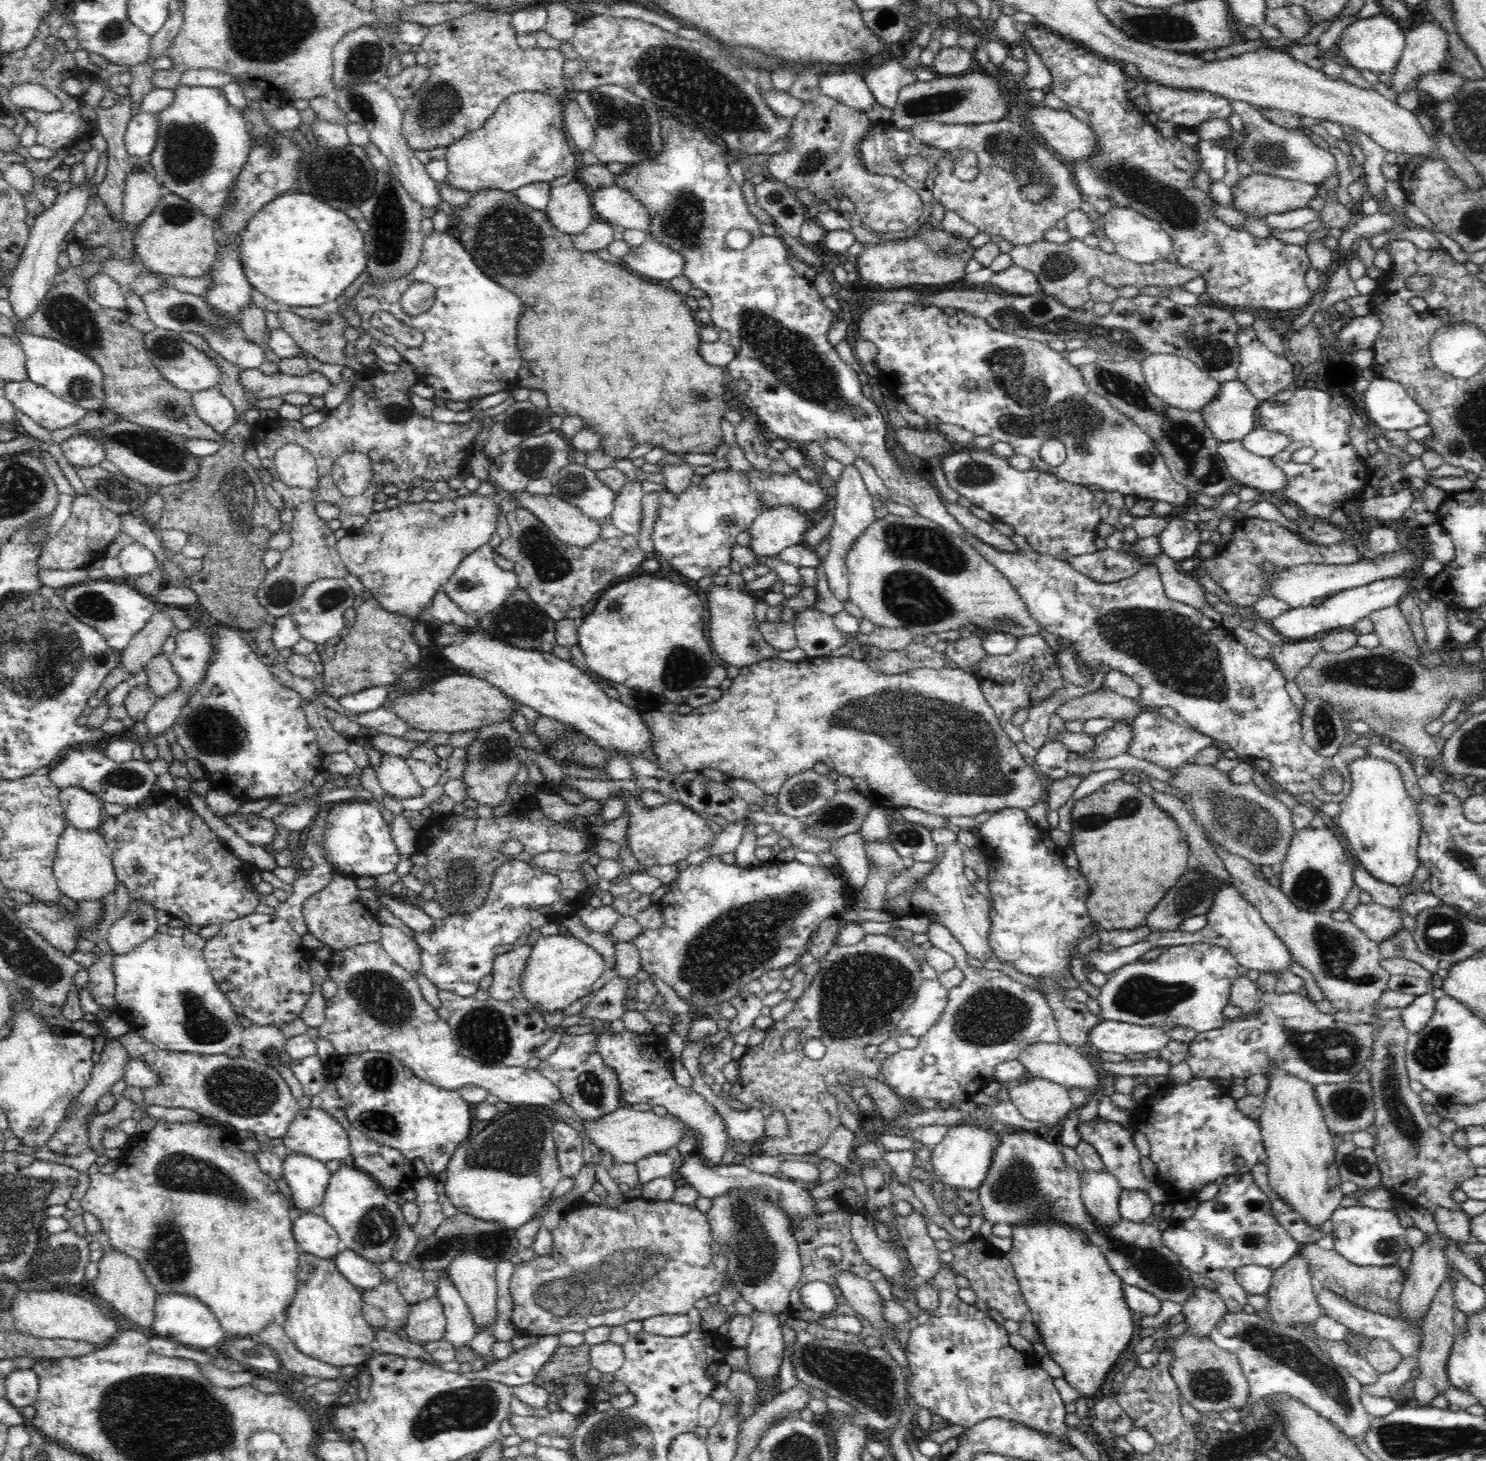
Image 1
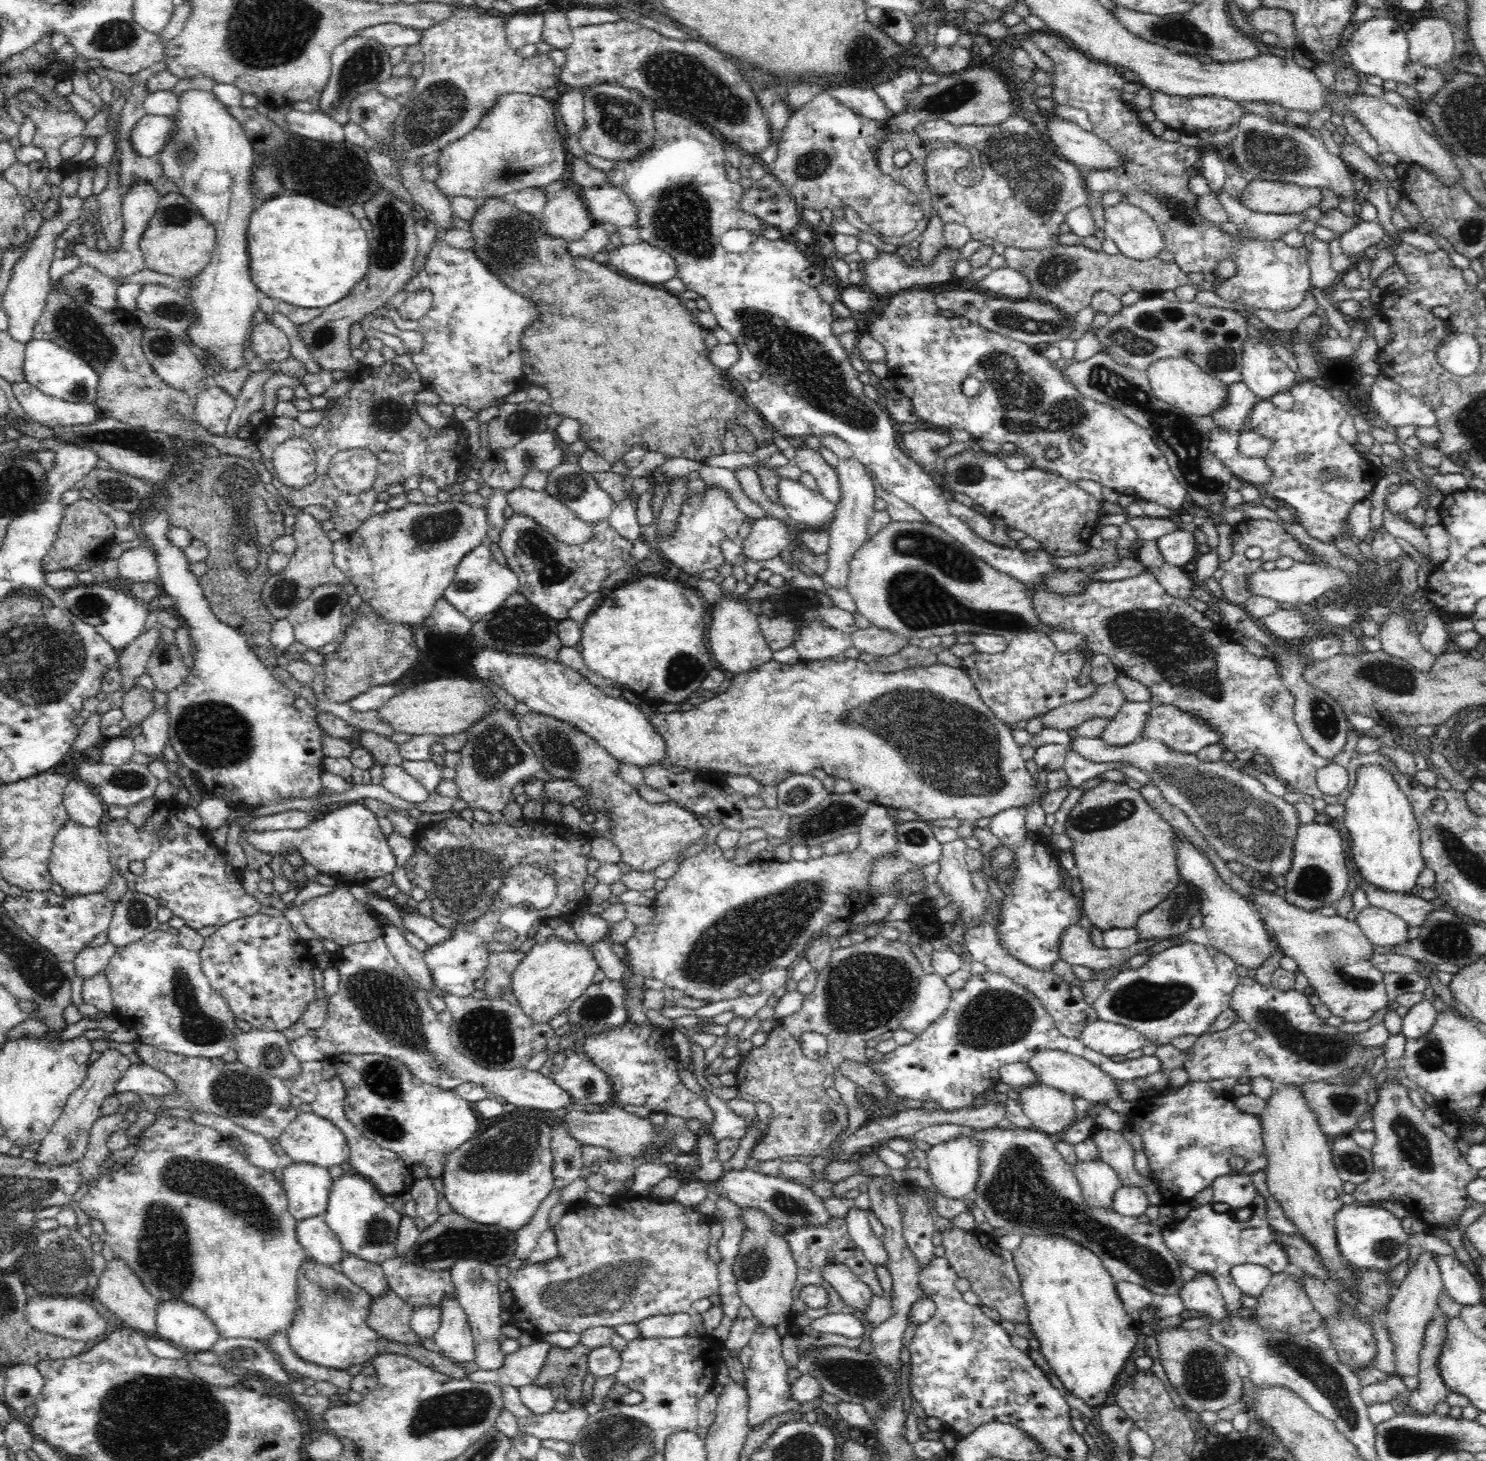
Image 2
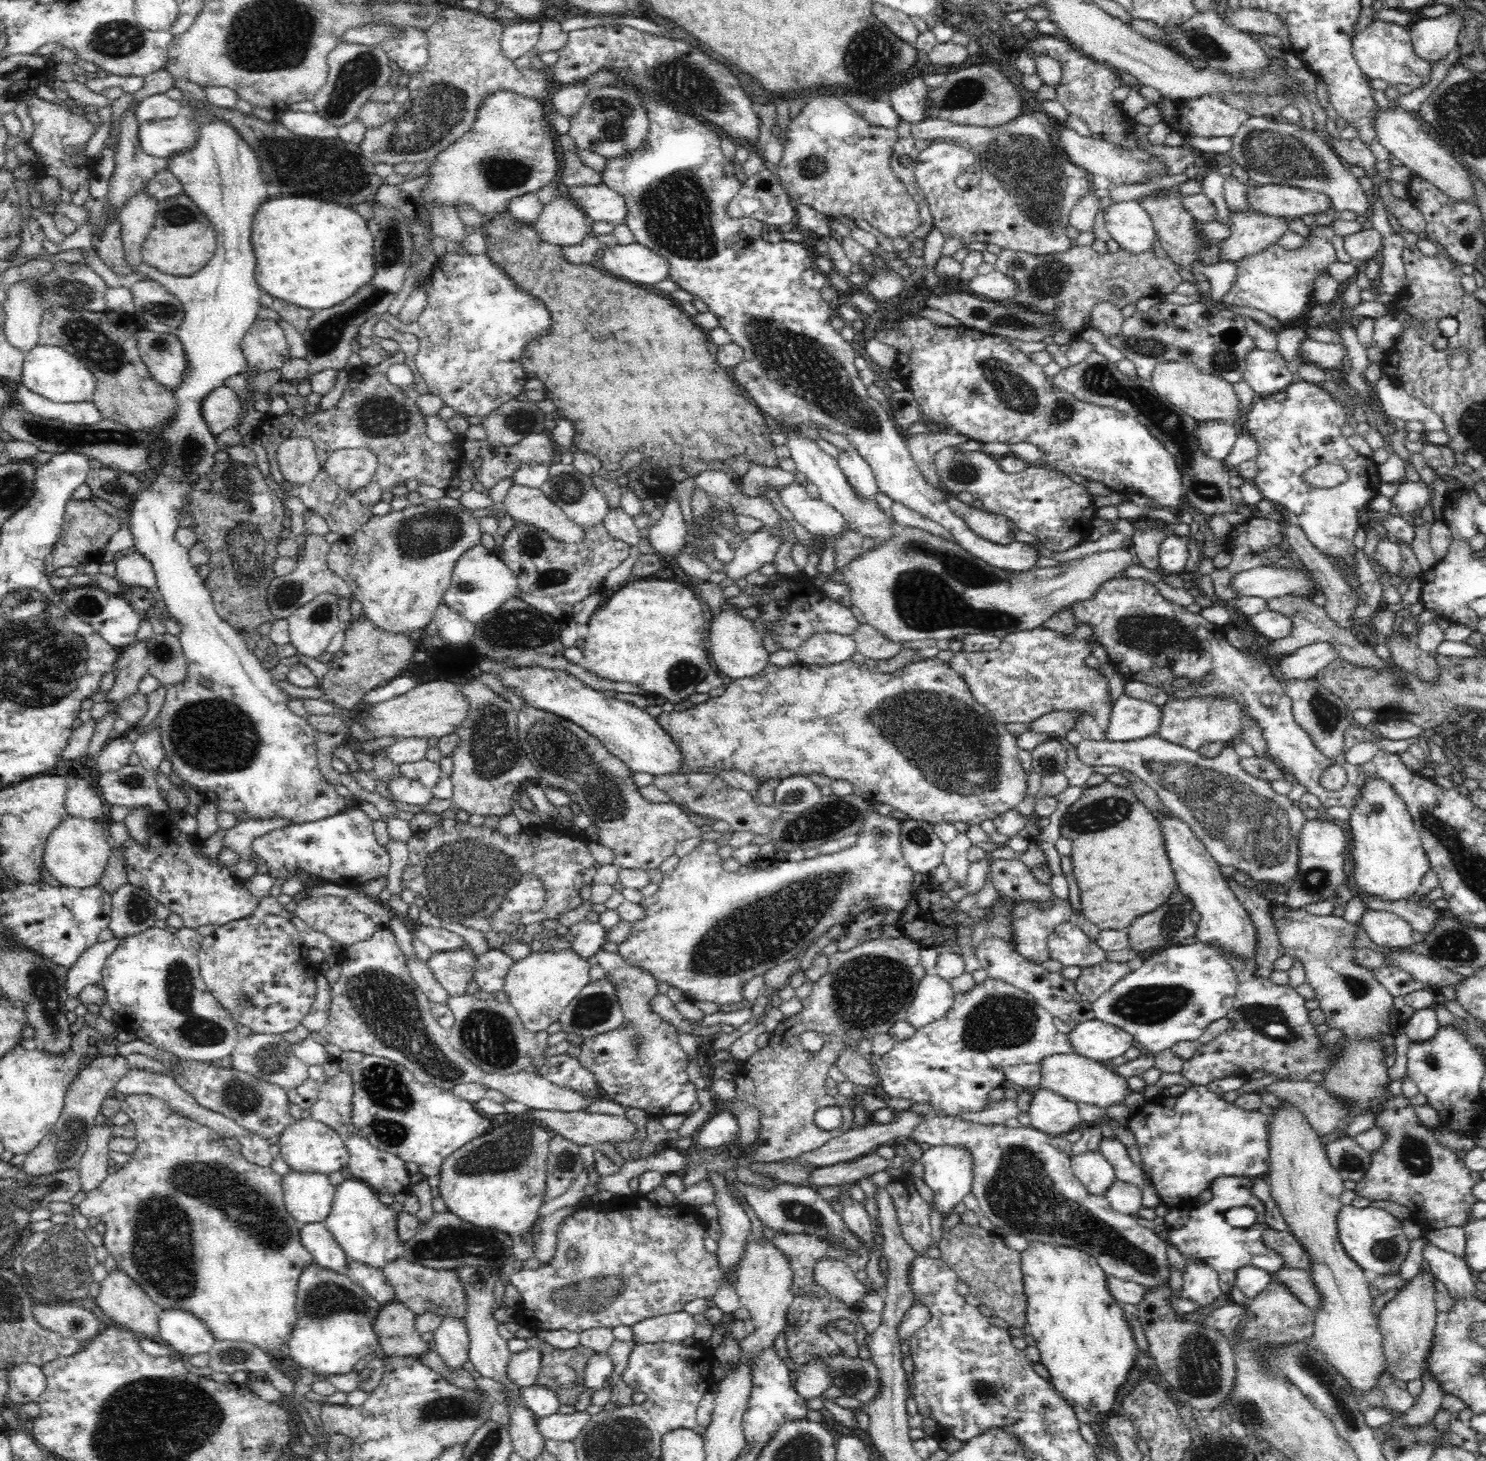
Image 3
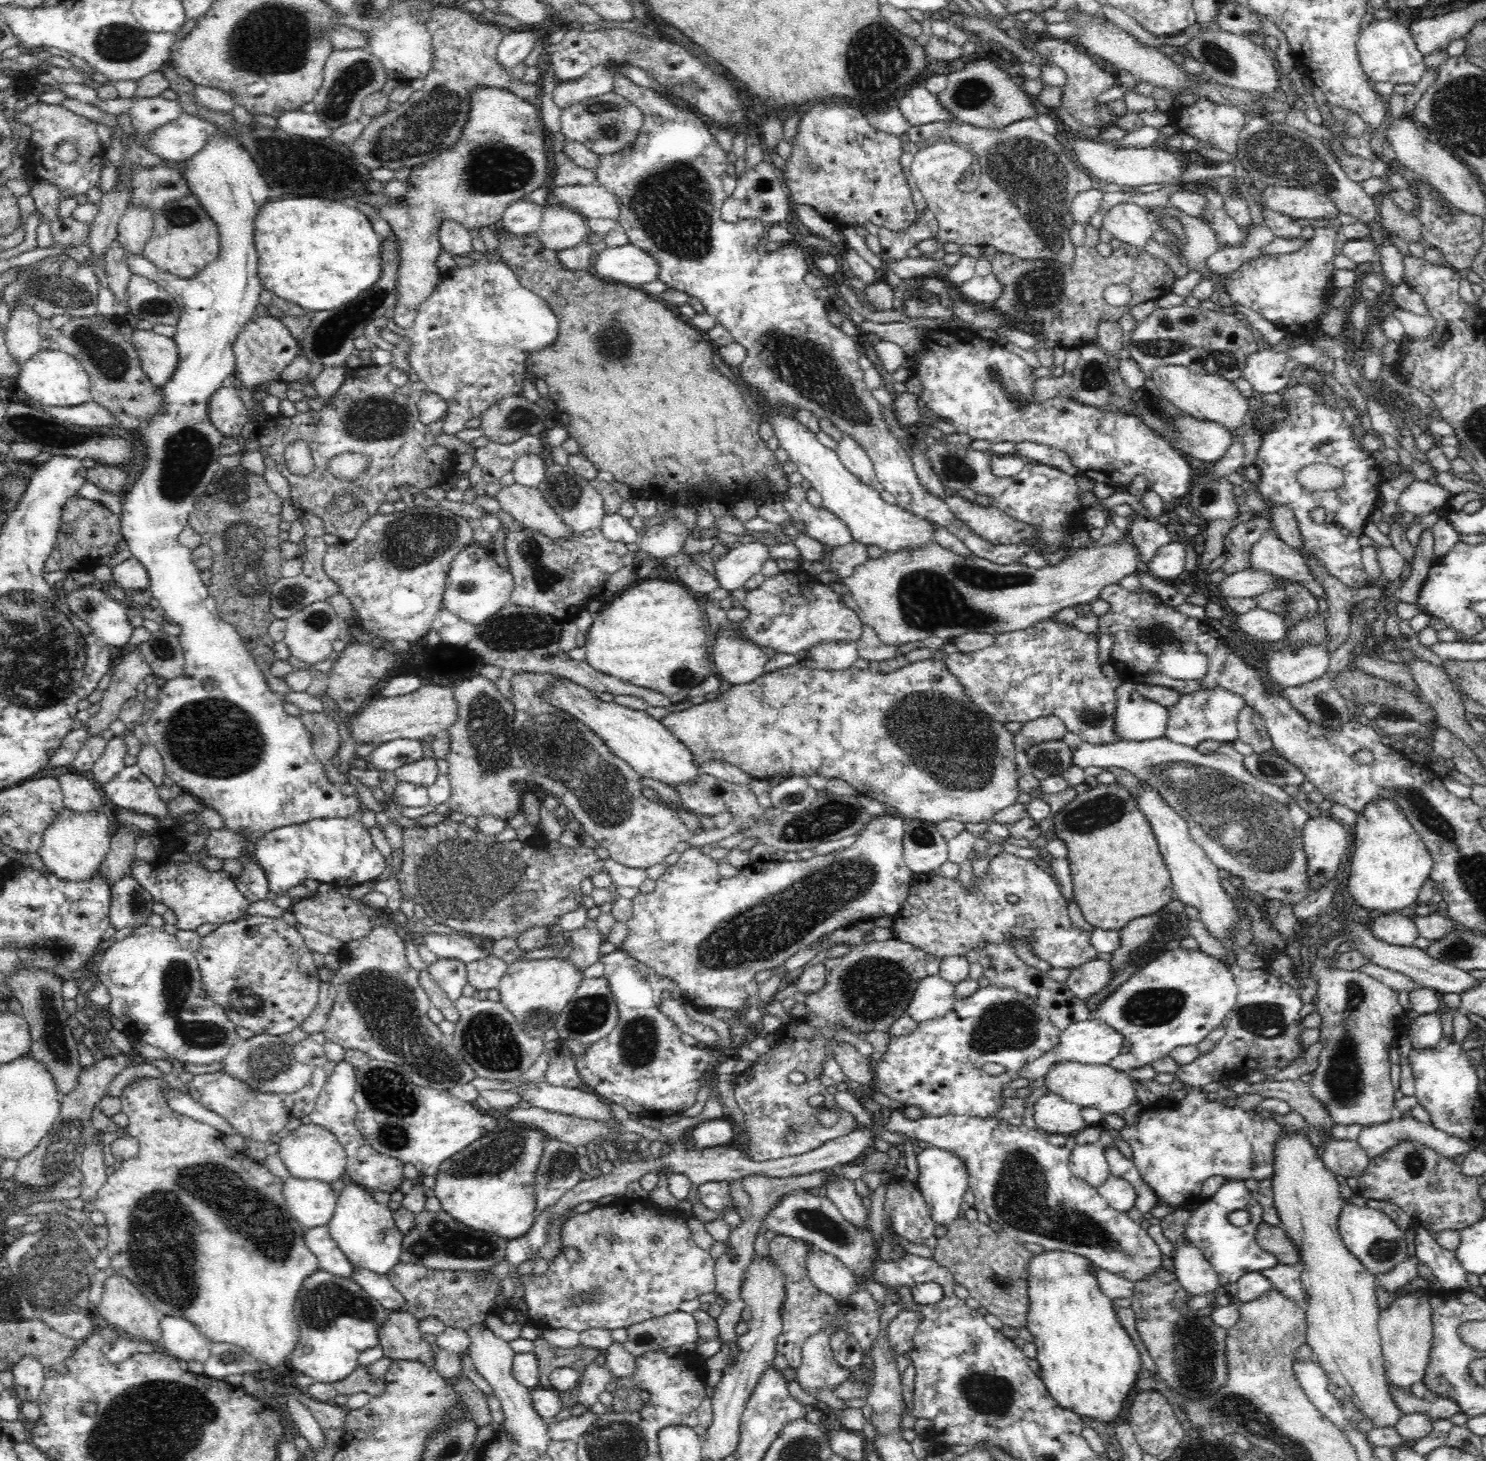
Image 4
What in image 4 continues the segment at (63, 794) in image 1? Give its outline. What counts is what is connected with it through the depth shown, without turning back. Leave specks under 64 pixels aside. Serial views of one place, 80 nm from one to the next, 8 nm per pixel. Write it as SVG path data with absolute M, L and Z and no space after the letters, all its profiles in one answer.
M77 773L62 774L57 777L64 793L64 806L68 810L88 811L99 810L102 806L102 796L96 789L92 777Z

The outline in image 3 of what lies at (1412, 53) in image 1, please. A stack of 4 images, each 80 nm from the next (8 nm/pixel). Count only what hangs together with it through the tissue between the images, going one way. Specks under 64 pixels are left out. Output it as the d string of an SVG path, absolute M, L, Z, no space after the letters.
M1455 12L1411 23L1409 34L1416 56L1433 64L1447 57L1458 45L1462 25L1463 18Z

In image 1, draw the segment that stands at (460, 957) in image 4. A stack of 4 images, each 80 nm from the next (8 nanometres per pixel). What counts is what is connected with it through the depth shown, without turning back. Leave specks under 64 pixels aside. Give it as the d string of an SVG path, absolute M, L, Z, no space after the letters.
M379 893L378 899L382 903L379 907L388 909L394 917L403 921L410 929L418 934L432 934L435 920L425 913L420 905L408 904L391 898L387 893Z

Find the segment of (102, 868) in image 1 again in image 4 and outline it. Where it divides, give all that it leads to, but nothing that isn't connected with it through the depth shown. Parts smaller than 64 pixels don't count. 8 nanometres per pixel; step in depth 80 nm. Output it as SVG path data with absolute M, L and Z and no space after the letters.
M66 806L57 812L41 835L40 857L58 878L86 880L99 871L111 845L110 820L99 810L74 811Z

